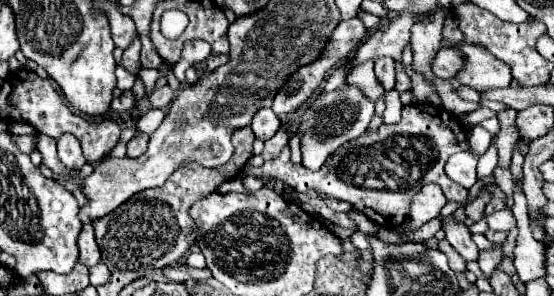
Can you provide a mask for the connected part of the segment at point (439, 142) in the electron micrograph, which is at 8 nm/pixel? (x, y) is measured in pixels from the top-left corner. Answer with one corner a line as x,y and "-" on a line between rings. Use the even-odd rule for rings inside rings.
425,103
425,109
419,107
419,105
407,105
403,107
403,117
397,125
381,125
379,131
375,133
363,133
357,141
353,143
347,143
345,147
341,147
341,151
335,151
325,167
321,167
321,171
305,171
305,167
299,167
295,163
291,163
289,159
289,147
285,147
279,157
275,157
273,161
265,161
259,168
252,168
248,175
256,177
275,177
275,179
281,179
285,181
289,187
293,187
297,193
305,193
305,195
311,195
311,197
333,197
333,199
339,199
339,201
347,201
351,203
357,211
363,211
363,209
373,209
375,213
383,215
385,219
389,219
391,225
399,227
407,213
409,213
409,203
413,199
415,193
421,191
423,185
427,183
439,183
445,197
451,199
451,201
465,201
465,197
469,195
469,189
461,189
457,187
457,183
453,183
443,167
445,167
445,161
459,151
469,151
469,133
467,129
461,125
459,119
451,117
451,113
447,113
445,109
441,107
433,107
433,105
427,105

